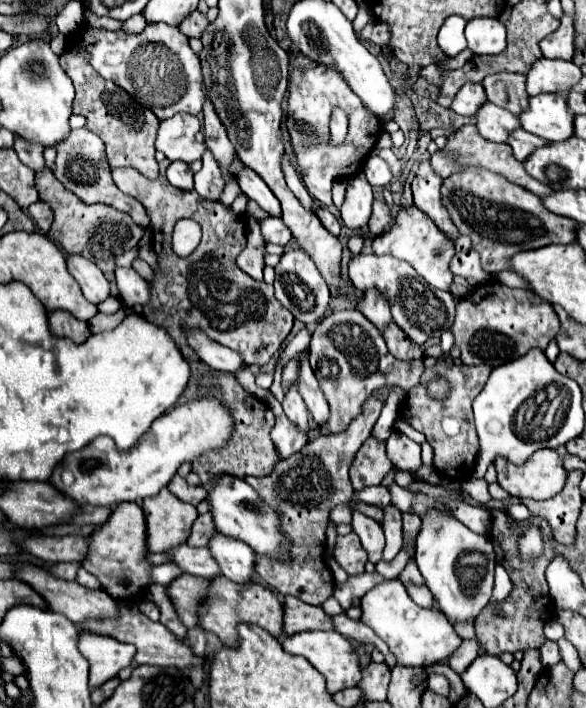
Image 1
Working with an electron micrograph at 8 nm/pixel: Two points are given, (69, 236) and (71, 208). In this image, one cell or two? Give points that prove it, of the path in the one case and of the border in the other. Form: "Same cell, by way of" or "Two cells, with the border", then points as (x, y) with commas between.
Same cell, by way of (67, 222)

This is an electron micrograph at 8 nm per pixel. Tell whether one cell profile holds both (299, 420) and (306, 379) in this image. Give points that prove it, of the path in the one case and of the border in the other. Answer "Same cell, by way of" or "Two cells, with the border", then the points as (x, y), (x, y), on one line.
Two cells, with the border (295, 383), (298, 384), (299, 393), (302, 395), (303, 401), (305, 401), (305, 403), (307, 404), (311, 419)

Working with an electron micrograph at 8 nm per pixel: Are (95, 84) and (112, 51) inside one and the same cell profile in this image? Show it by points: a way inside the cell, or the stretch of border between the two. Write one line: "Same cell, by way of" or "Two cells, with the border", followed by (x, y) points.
Two cells, with the border (76, 48), (83, 46), (84, 50), (87, 50), (91, 65), (101, 77), (119, 85), (121, 89), (127, 91), (129, 95), (132, 95), (145, 107)

